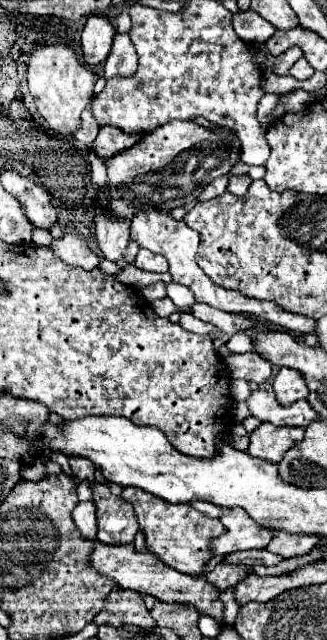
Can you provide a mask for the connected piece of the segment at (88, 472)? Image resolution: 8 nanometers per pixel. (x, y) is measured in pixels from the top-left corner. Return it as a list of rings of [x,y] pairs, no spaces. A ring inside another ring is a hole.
[[[70,456],[68,462],[78,480],[88,480],[90,484],[94,482],[94,464],[90,460],[86,460],[82,456]]]

